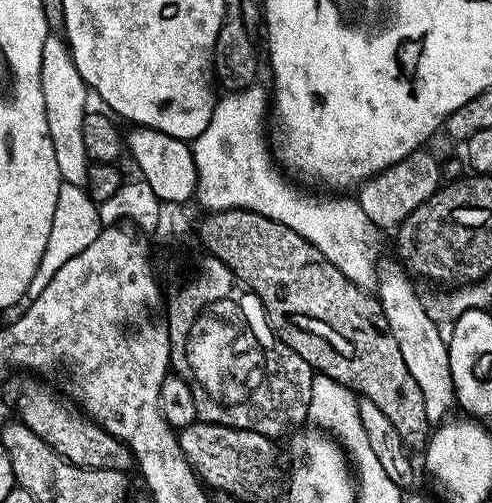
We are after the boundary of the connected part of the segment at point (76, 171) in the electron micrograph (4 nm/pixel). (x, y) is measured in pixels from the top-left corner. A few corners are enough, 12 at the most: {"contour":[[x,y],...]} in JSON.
{"contour":[[63,36],[42,47],[60,180],[87,186],[90,90]]}

